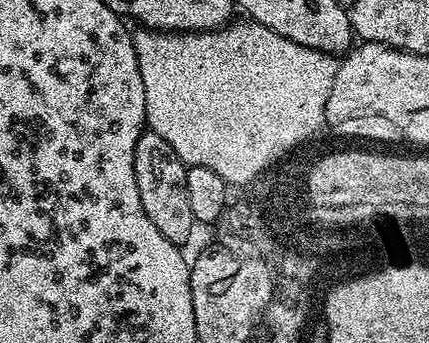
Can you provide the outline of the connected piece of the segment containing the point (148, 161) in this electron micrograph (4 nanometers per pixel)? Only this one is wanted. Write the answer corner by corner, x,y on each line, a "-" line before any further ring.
147,129
137,141
137,149
133,153
133,169
137,177
137,193
141,193
141,205
157,225
161,237
165,237
170,243
183,245
183,242
191,235
191,226
196,226
193,210
190,209
189,194
186,189
187,169
186,163
182,163
173,153
173,145
165,141
155,131

